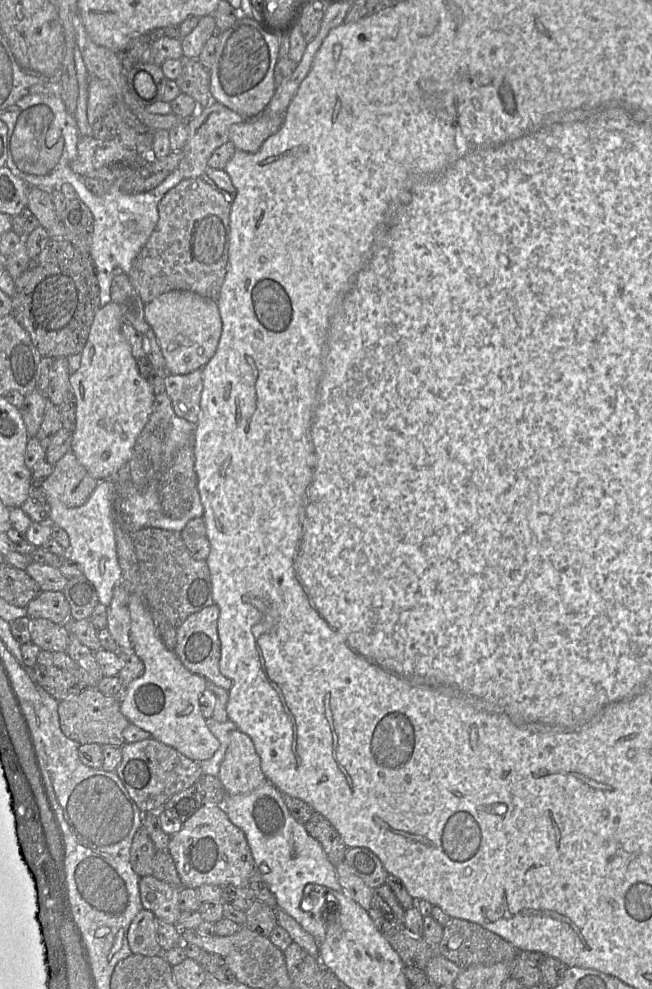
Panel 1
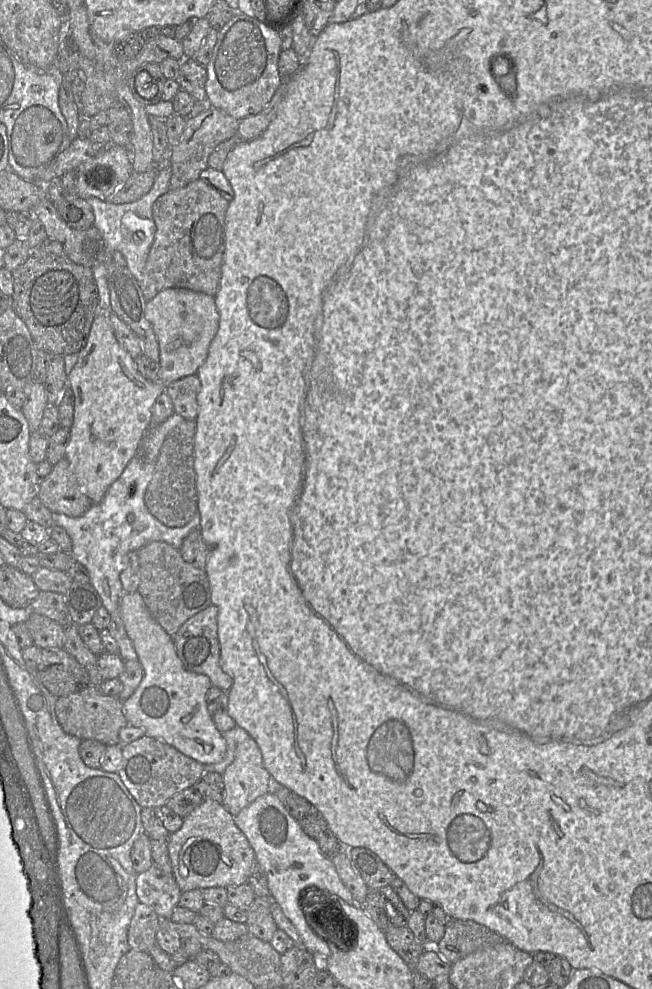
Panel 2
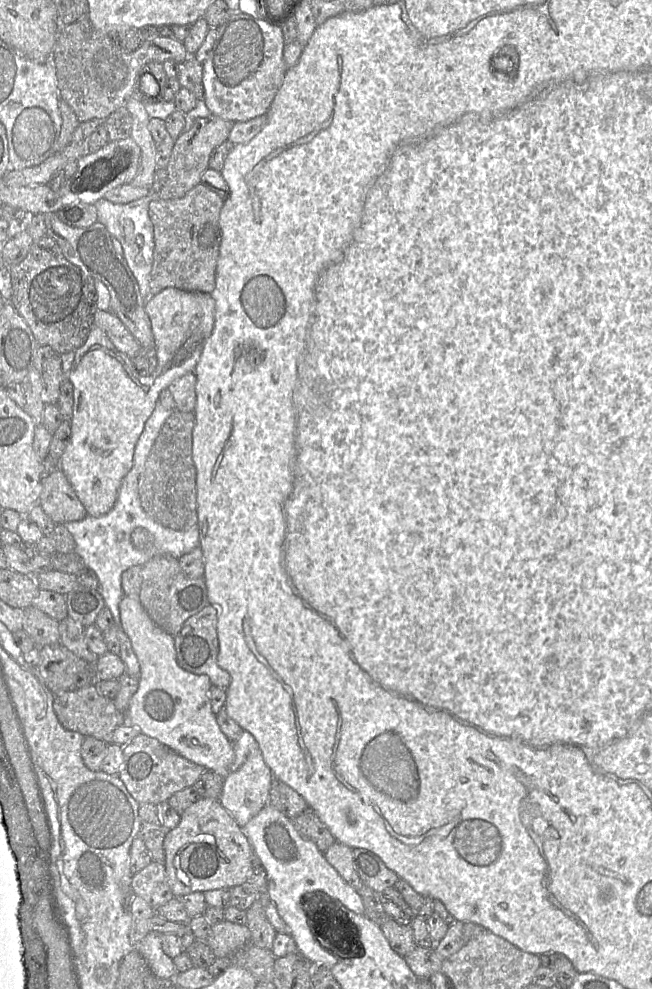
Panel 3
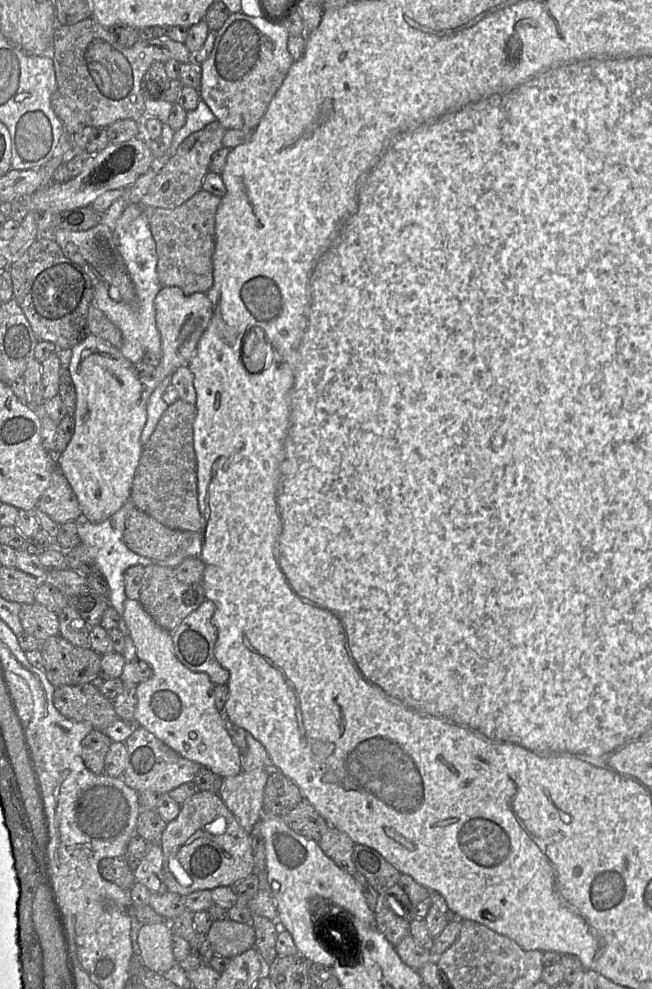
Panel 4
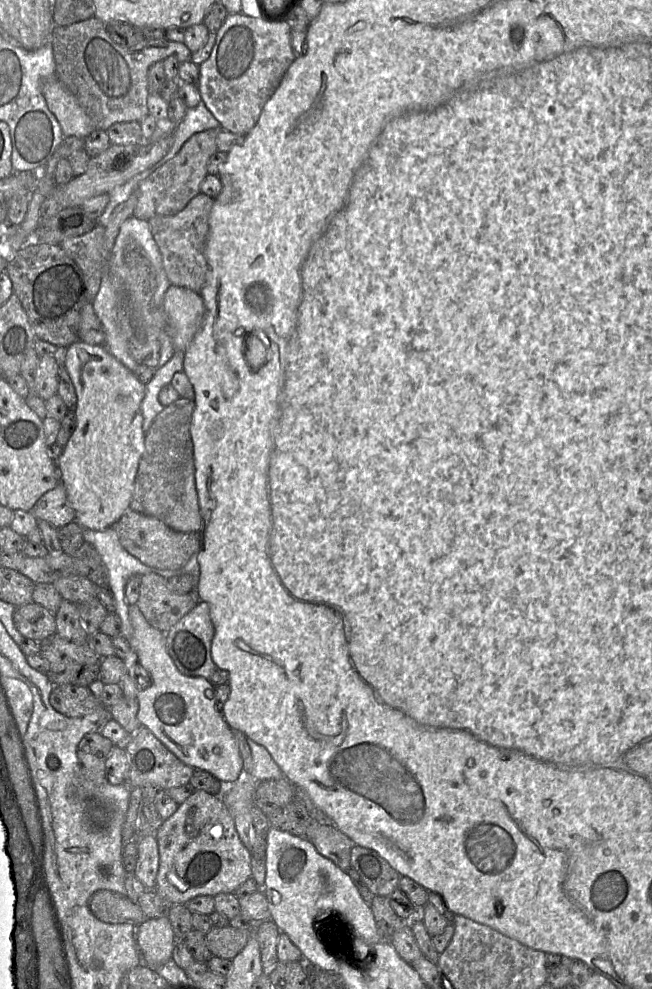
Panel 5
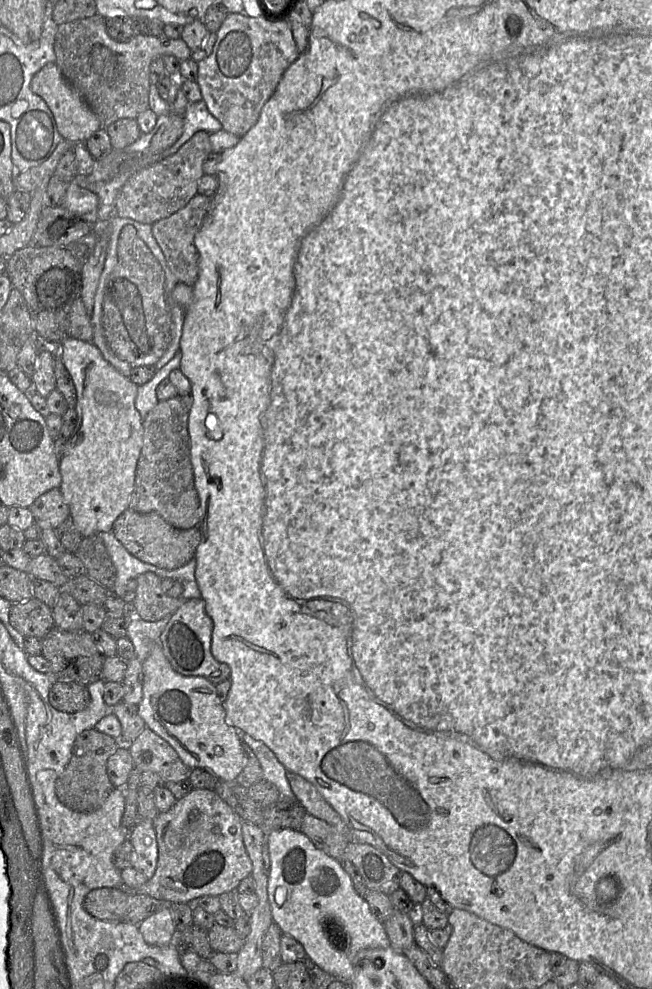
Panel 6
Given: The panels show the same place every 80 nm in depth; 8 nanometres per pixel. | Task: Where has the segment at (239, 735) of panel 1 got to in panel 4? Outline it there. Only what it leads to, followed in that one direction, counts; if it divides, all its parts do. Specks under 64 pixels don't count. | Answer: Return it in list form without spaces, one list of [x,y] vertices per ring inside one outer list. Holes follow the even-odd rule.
[[[257,768],[225,777],[219,795],[240,825],[250,833],[263,814],[263,793],[270,771]]]

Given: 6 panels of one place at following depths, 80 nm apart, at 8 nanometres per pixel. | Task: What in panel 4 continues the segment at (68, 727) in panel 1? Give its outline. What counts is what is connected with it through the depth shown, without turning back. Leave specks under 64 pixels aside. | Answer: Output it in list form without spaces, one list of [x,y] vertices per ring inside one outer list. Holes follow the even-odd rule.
[[[93,683],[56,687],[53,702],[66,718],[89,722],[96,730],[105,731],[119,719],[114,709],[114,700],[106,698]]]

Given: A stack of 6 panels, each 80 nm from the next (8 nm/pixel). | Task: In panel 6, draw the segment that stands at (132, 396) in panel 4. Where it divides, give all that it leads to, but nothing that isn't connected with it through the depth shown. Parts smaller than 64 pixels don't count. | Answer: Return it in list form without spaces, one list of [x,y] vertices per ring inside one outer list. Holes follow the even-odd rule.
[[[69,337],[60,344],[59,357],[73,379],[78,413],[75,432],[63,446],[60,456],[60,491],[69,506],[69,519],[83,537],[111,532],[117,517],[129,509],[137,463],[143,446],[143,418],[135,406],[138,386],[107,362],[92,342]]]

